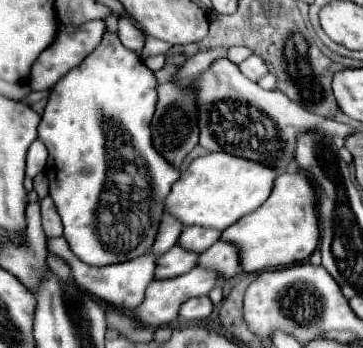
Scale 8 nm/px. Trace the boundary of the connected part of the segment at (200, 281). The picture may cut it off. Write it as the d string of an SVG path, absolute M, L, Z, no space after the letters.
M198 267L174 279L152 281L146 289L146 301L134 309L134 317L154 329L174 325L180 305L192 297L206 295L216 283L214 273Z

